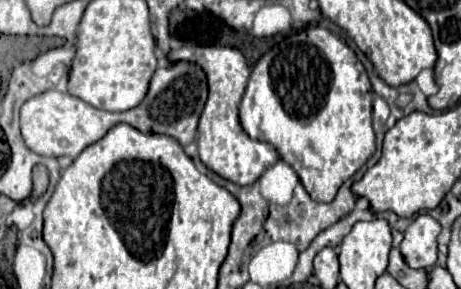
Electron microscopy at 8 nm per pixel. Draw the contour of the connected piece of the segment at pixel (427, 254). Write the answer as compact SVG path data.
M420 214L404 232L400 252L410 268L432 268L438 258L438 234L442 226L428 214Z

